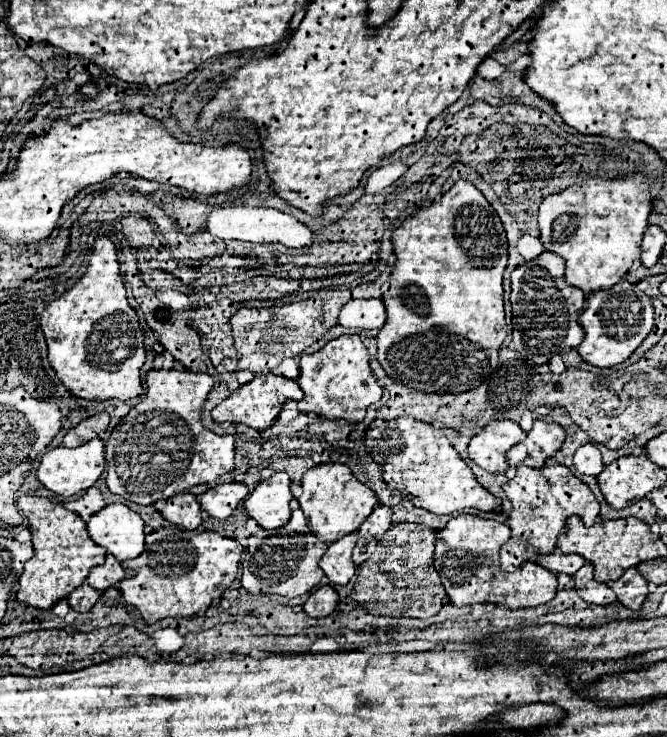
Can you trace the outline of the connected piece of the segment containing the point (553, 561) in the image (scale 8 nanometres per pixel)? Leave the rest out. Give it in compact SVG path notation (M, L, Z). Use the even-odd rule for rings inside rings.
M559 550L551 552L551 554L545 554L545 556L537 556L537 564L541 564L543 568L551 570L553 574L567 574L567 576L573 576L583 564L585 564L585 558L577 556L577 554L563 554Z

